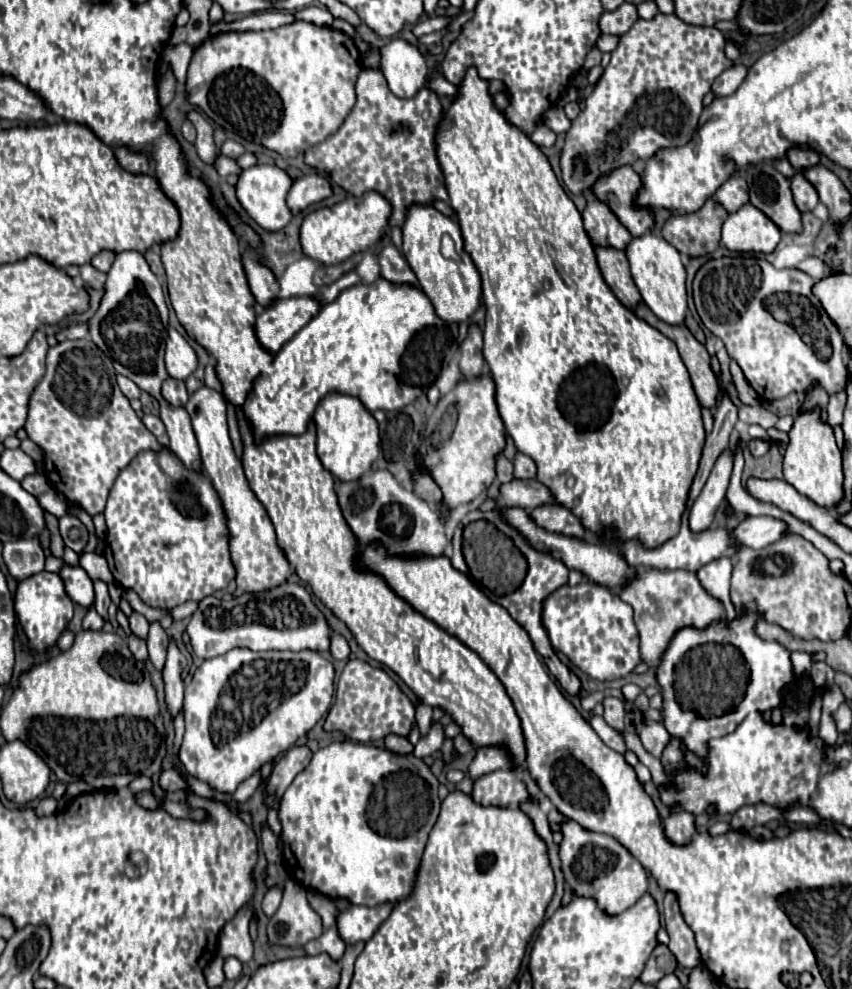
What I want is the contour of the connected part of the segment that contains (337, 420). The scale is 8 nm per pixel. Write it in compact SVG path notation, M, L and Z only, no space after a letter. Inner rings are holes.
M330 393L316 407L314 425L318 433L318 439L316 439L318 459L338 481L356 481L366 471L370 471L372 463L380 453L378 423L374 421L372 413L356 397Z

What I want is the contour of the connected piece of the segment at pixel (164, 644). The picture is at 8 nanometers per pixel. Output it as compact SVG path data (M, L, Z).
M152 623L150 625L150 633L148 633L148 651L150 651L150 661L152 665L162 671L164 661L166 661L166 649L168 649L168 635L164 633L164 629L160 627L160 623Z

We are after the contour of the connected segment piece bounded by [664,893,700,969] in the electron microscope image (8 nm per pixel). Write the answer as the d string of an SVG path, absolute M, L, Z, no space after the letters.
M666 893L664 897L664 925L666 931L670 935L670 951L674 953L674 957L678 959L678 965L686 967L686 969L694 969L696 965L700 965L700 953L694 941L694 933L692 929L684 923L678 903L676 903L676 895Z

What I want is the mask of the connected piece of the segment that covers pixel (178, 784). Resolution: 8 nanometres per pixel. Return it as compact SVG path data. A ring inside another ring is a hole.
M164 769L164 771L160 773L158 785L160 785L164 791L168 791L168 793L172 793L172 791L178 791L178 789L184 789L184 787L186 787L184 779L182 779L174 769Z

